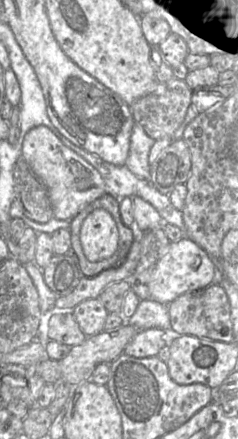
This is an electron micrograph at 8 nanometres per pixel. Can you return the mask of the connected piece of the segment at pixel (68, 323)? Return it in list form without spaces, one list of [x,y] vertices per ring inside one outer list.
[[[53,307],[53,314],[48,321],[48,338],[73,347],[82,344],[86,336],[76,323],[72,310],[60,310]]]

